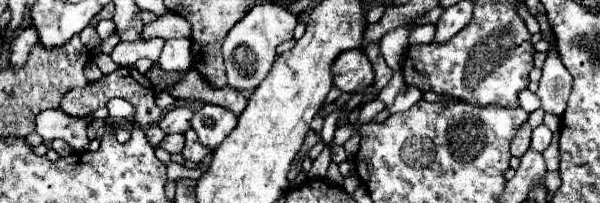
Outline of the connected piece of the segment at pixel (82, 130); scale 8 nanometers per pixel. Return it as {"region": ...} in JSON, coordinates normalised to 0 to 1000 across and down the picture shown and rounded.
{"region":[[[72,542],[58,581],[58,650],[72,680],[72,709],[82,709],[92,680],[108,690],[128,749],[142,749],[148,719],[145,680],[148,581],[115,581],[102,542]]]}

